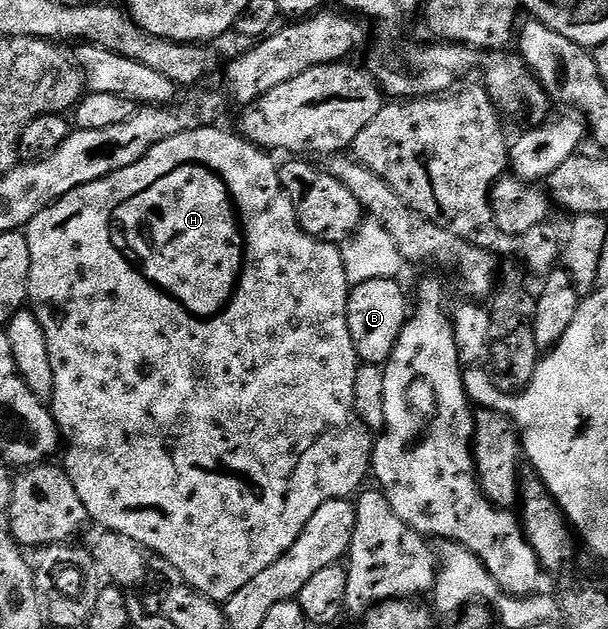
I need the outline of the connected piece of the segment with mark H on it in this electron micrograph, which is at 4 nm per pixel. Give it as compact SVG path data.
M202 124L193 130L186 130L183 134L172 136L156 148L152 148L136 164L128 168L120 168L120 172L112 172L107 178L96 180L92 184L84 184L68 196L56 200L48 208L44 208L24 228L28 248L30 249L30 279L26 285L26 296L29 309L33 310L36 320L40 320L40 328L44 328L44 337L48 339L48 356L52 356L52 380L54 381L54 397L52 399L52 413L58 421L61 437L64 439L64 454L66 450L66 462L64 469L67 476L76 484L76 492L84 503L90 522L99 522L103 531L118 533L120 536L130 537L143 551L151 555L159 554L180 577L187 587L197 591L211 601L224 604L248 584L248 580L260 576L268 564L276 564L292 544L304 532L304 524L312 520L316 508L320 504L328 504L328 500L337 498L350 498L357 495L363 489L362 481L368 478L372 470L372 455L375 439L372 432L360 420L356 412L356 372L359 368L358 353L352 344L352 332L348 332L348 300L352 289L348 276L344 272L344 260L342 251L333 242L322 242L318 238L308 236L298 223L296 212L292 208L292 200L288 200L288 192L280 184L278 175L279 163L273 162L271 155L261 146L246 141L241 133L229 134L226 130L217 130L217 125Z

